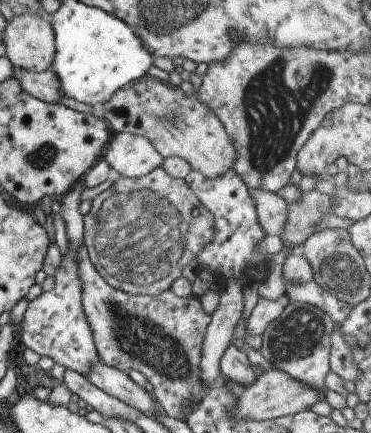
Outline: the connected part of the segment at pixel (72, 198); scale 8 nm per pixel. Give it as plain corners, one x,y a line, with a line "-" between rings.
82,181
75,183
61,200
61,219
65,225
67,250
60,257
59,267
54,275
54,284
49,291
42,291
35,299
28,301
19,325
19,341
37,355
46,355
64,368
85,375
89,365
99,363
99,355
87,319
81,309
81,281
77,277
77,249
83,244
83,223
78,207
80,194
84,190

